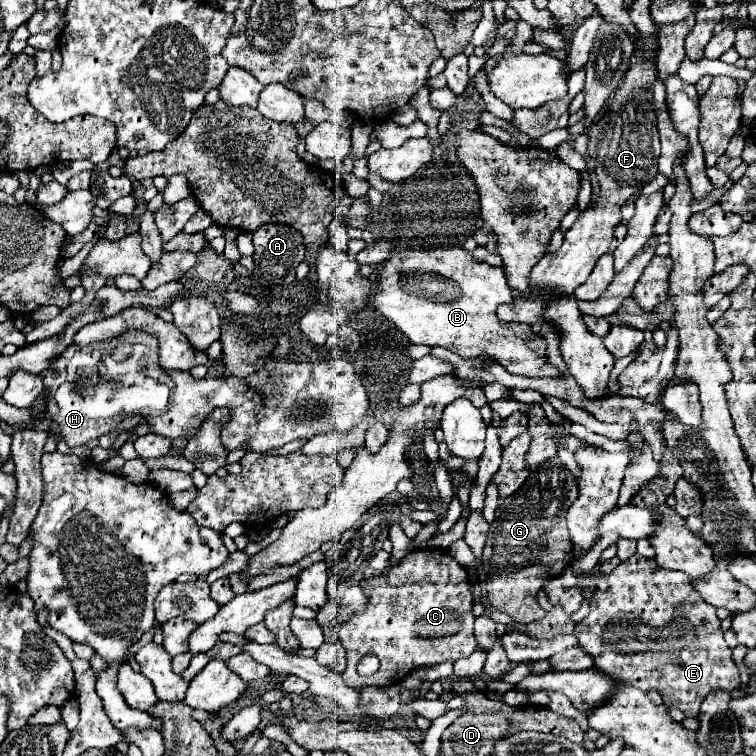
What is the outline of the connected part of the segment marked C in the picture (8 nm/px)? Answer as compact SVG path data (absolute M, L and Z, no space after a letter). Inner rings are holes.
M441 548L413 550L403 558L403 562L393 566L389 574L371 576L369 580L361 582L361 588L365 588L369 596L369 608L363 614L351 618L341 636L341 642L347 650L347 670L343 672L345 684L357 690L365 686L389 686L393 682L403 680L403 676L407 676L415 668L433 666L447 660L455 662L459 658L471 656L471 652L477 648L477 642L473 640L475 618L471 614L473 606L471 606L467 570L447 550ZM363 654L375 654L381 660L381 668L373 676L357 674L355 666Z

